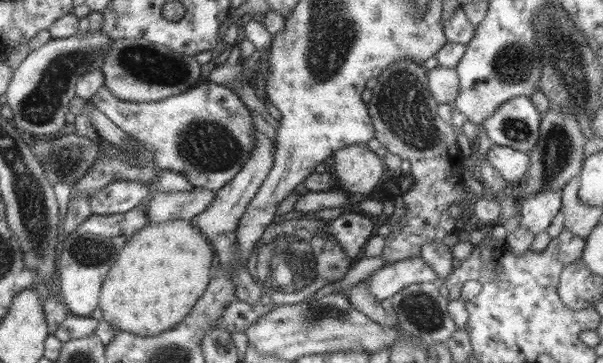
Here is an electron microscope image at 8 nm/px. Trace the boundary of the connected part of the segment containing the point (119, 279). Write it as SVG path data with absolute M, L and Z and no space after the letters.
M188 220L147 224L131 234L107 271L98 308L115 332L156 336L184 320L209 282L213 245Z

